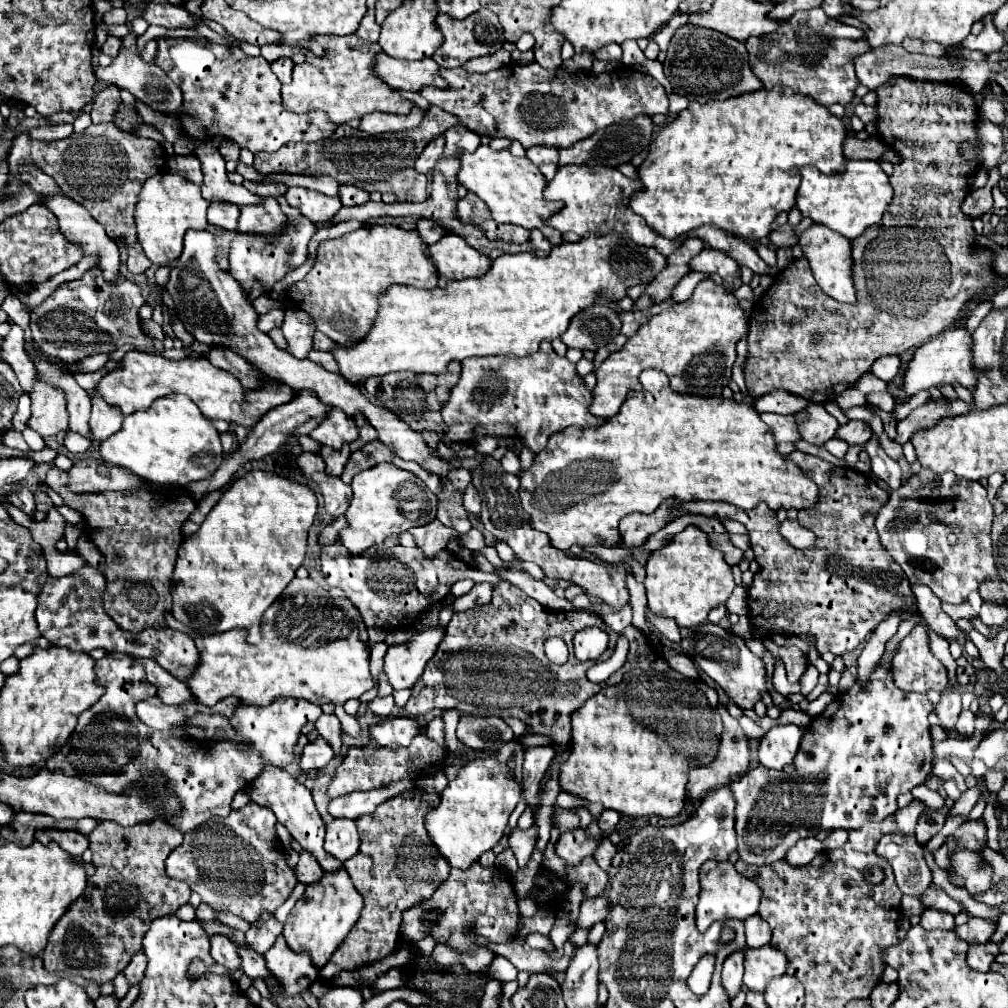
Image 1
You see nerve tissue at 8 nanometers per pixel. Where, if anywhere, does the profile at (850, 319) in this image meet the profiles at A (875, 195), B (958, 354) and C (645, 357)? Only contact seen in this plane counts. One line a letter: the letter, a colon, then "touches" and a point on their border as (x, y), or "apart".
A: touches (883, 212)
B: touches (933, 336)
C: touches (748, 324)

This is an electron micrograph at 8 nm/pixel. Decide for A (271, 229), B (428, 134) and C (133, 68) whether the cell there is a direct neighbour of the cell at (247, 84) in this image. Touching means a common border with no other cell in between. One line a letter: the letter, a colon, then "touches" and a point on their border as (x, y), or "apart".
A: apart
B: touches (300, 141)
C: touches (172, 82)

